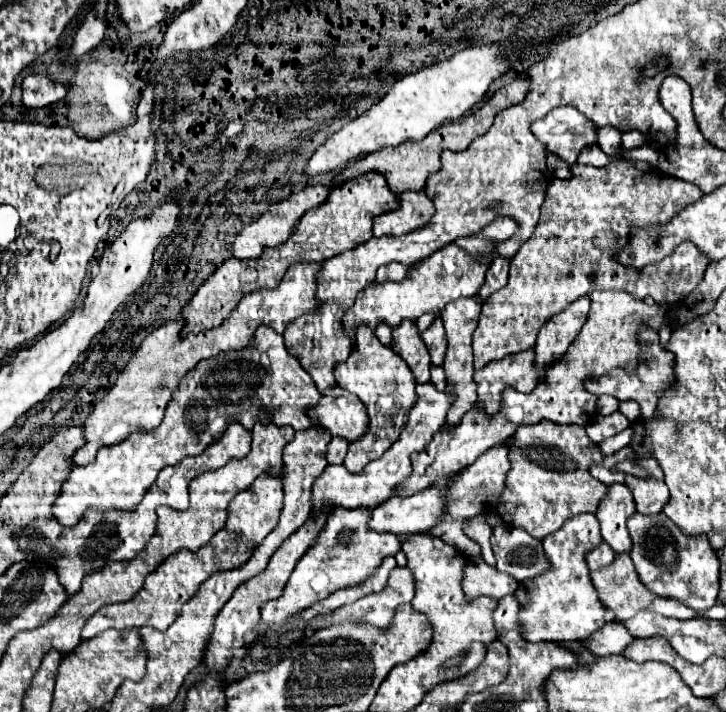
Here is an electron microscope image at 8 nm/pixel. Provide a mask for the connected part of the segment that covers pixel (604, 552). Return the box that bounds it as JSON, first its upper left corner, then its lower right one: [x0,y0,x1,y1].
[587,544,615,570]

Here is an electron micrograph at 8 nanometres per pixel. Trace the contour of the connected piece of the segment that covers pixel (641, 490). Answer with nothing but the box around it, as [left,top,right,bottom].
[625,458,669,514]

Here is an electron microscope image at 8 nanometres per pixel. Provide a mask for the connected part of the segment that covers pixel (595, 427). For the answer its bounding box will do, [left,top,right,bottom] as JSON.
[585,412,631,444]

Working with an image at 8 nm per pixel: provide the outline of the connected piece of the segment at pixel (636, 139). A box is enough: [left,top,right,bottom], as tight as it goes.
[622,130,647,150]

